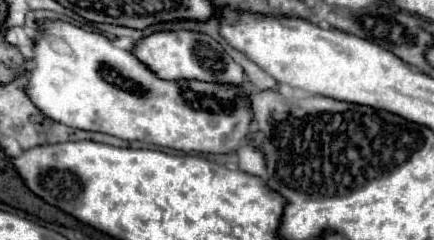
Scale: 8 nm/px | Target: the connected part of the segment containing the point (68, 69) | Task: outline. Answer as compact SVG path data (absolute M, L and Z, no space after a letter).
M39 21L37 23L37 37L35 37L35 45L33 45L33 67L29 69L29 77L27 83L23 85L23 91L27 93L27 97L33 101L33 105L49 119L69 125L73 129L85 129L85 131L101 131L101 133L109 133L127 141L145 141L145 143L153 143L159 147L169 147L175 151L183 151L183 153L229 153L229 151L237 151L237 147L247 139L247 133L251 129L251 113L247 109L247 101L243 99L243 93L235 87L219 87L217 83L199 83L199 81L179 81L179 83L171 83L165 79L159 79L145 63L141 63L131 51L119 49L115 47L107 37L103 37L101 33L93 33L93 31L85 31L81 27L75 27L67 21Z

